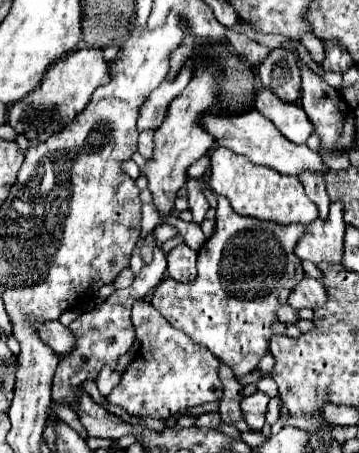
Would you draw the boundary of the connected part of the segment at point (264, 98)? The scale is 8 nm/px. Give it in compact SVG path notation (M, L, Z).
M259 89L255 97L255 107L293 143L301 145L313 133L313 125L305 111L297 103L285 103L275 97L269 89Z

